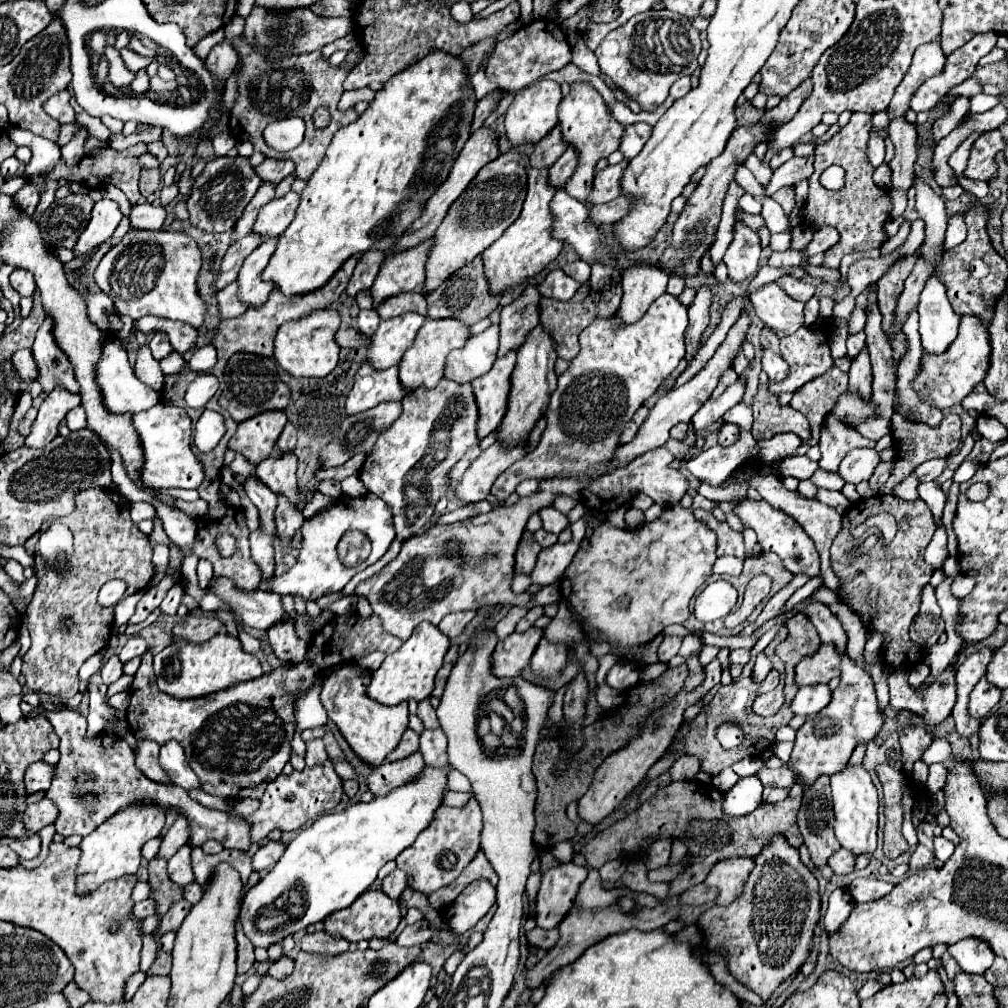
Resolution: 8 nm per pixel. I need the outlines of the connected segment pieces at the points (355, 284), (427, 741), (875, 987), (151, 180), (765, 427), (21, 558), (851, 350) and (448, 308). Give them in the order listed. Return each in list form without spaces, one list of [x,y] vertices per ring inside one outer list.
[[[377,250],[365,252],[363,258],[361,258],[361,262],[357,264],[357,268],[353,272],[353,278],[351,278],[351,282],[349,282],[349,286],[347,286],[345,292],[355,298],[359,292],[371,290],[373,280],[377,278],[383,260],[385,260],[385,256],[381,252],[377,252]]]
[[[441,728],[421,732],[421,754],[429,766],[449,766],[447,762],[447,738]]]
[[[873,978],[873,980],[867,980],[867,982],[863,984],[863,988],[861,988],[857,994],[859,994],[861,1000],[865,1000],[865,998],[871,998],[873,994],[877,994],[881,988],[883,988],[883,986]]]
[[[141,170],[141,176],[139,176],[139,192],[143,198],[149,198],[161,184],[161,174],[159,170]]]
[[[759,384],[759,390],[753,398],[753,436],[755,440],[771,438],[781,432],[799,434],[803,442],[811,438],[807,418],[793,410],[791,406],[781,406],[775,394],[769,394],[767,384]]]
[[[1,546],[1,556],[3,558],[13,558],[13,560],[17,560],[23,568],[27,568],[27,566],[33,566],[35,562],[33,562],[33,556],[29,556],[27,552],[25,552],[25,548],[23,546],[15,546],[15,548],[3,548]]]
[[[860,331],[855,335],[850,335],[847,339],[847,355],[850,358],[855,358],[857,354],[865,347],[866,345],[866,335],[864,331]]]
[[[477,256],[471,264],[459,268],[453,276],[449,276],[433,294],[427,296],[429,304],[429,316],[431,318],[457,318],[465,322],[465,326],[471,326],[483,318],[487,318],[499,304],[501,296],[493,296],[489,292],[489,284],[485,282],[483,274],[483,262],[481,256]]]

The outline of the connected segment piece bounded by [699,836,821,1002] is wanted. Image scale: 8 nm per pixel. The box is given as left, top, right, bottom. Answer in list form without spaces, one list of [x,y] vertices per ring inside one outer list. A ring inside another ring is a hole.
[[[779,836],[755,858],[755,868],[745,882],[743,894],[729,906],[707,910],[699,918],[699,928],[709,946],[721,948],[727,956],[727,968],[735,980],[767,1002],[779,984],[801,970],[813,948],[811,940],[819,918],[817,878],[799,860],[799,850]]]

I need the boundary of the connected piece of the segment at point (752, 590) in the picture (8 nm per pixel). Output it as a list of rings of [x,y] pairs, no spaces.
[[[763,574],[755,576],[747,584],[743,604],[725,618],[725,626],[739,626],[741,622],[745,622],[749,618],[749,614],[755,610],[755,606],[761,604],[763,598],[769,594],[769,588],[771,588],[771,578],[769,576],[763,576]]]

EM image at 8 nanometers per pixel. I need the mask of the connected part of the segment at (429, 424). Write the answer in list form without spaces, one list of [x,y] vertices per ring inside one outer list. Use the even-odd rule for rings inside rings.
[[[441,380],[433,390],[419,388],[403,398],[401,416],[379,434],[359,472],[365,488],[391,506],[397,532],[387,554],[365,570],[381,570],[387,566],[399,554],[403,542],[421,532],[429,522],[437,500],[449,490],[449,468],[477,444],[477,404],[471,384]]]

